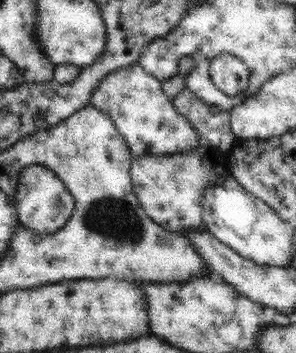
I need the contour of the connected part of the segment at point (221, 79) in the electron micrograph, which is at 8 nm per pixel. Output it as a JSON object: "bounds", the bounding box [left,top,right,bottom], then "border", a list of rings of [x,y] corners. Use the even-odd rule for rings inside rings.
{"bounds":[209,54,249,96],"border":[[[217,54],[209,62],[209,74],[216,88],[228,96],[244,92],[249,85],[248,67],[233,54]]]}

